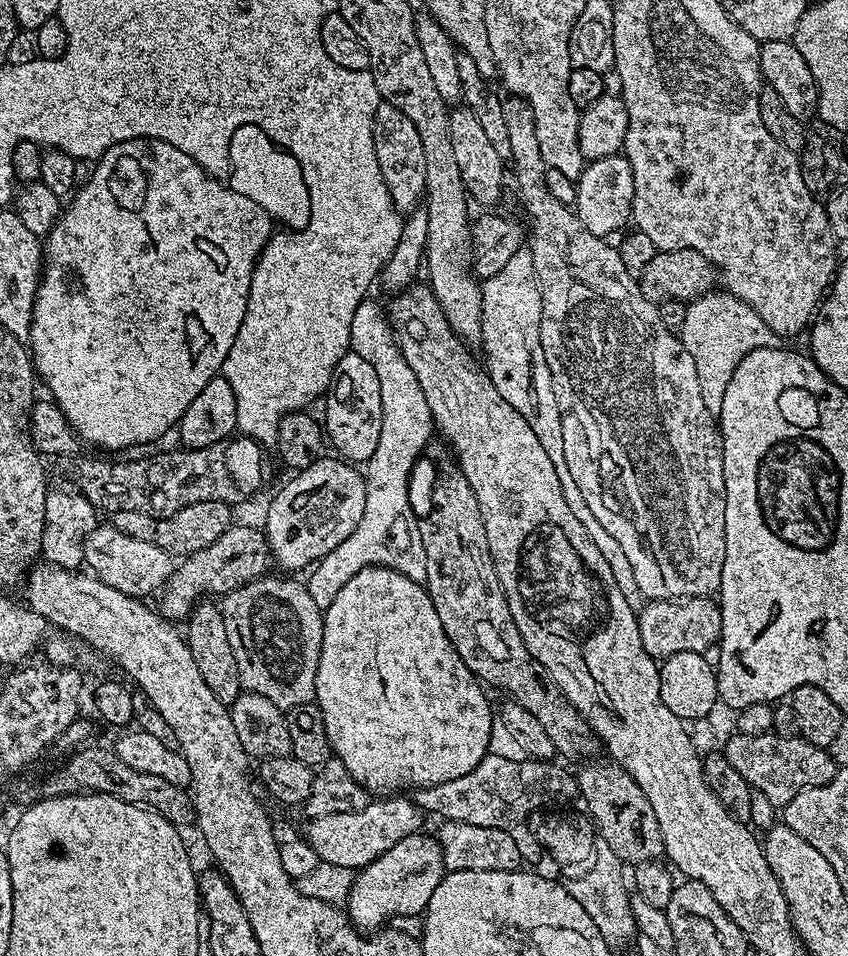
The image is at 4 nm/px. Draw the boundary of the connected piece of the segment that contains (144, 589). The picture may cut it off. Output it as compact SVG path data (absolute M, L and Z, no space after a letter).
M97 526L84 539L84 564L92 567L89 569L96 579L106 586L114 586L114 590L137 598L159 593L174 571L173 557L166 550L142 542L142 538L130 538L130 534L122 534L111 526Z

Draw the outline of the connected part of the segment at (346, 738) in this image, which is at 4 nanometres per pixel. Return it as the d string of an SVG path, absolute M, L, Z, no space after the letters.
M392 566L364 568L346 582L346 586L338 591L338 596L323 609L324 633L322 634L322 654L318 658L316 671L316 699L314 701L322 710L322 718L326 722L326 734L330 738L335 759L346 766L346 770L370 794L396 794L399 788L429 788L442 782L450 782L454 778L462 778L462 774L470 774L482 758L489 755L488 743L492 733L494 708L488 705L488 696L483 692L481 681L468 669L466 662L458 654L458 650L450 642L446 630L442 630L442 618L438 618L438 610L434 610L434 602L428 597L427 587L412 579L411 575L395 572Z

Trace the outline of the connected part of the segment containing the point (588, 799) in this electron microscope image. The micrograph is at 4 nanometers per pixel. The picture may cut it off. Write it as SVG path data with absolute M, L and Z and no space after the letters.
M596 762L585 763L585 768L575 773L576 786L579 799L584 799L584 804L588 807L587 815L603 847L605 844L608 847L605 849L611 855L623 860L628 866L660 860L664 856L662 826L658 826L658 818L654 814L654 806L650 806L650 798L642 794L642 786L638 786L627 769L616 762L592 763Z

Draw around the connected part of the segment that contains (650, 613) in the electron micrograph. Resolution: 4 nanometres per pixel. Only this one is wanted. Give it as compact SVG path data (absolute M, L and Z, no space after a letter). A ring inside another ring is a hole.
M712 596L649 599L644 607L639 609L636 622L637 632L646 654L657 662L666 661L674 654L707 653L708 648L715 649L722 626L719 603Z

